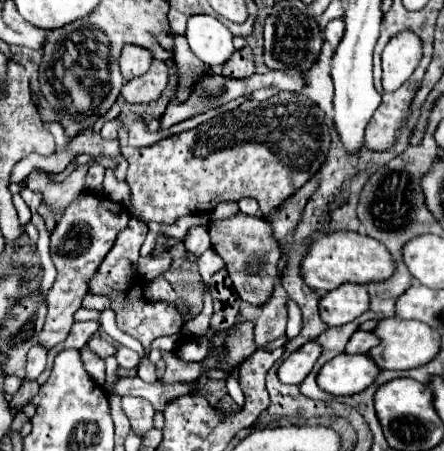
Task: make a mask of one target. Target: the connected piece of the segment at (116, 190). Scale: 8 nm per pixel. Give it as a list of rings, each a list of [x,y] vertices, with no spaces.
[[[106,169],[106,179],[104,179],[104,195],[110,197],[112,201],[126,205],[130,209],[130,187],[126,183],[116,181],[114,173],[110,169]]]

